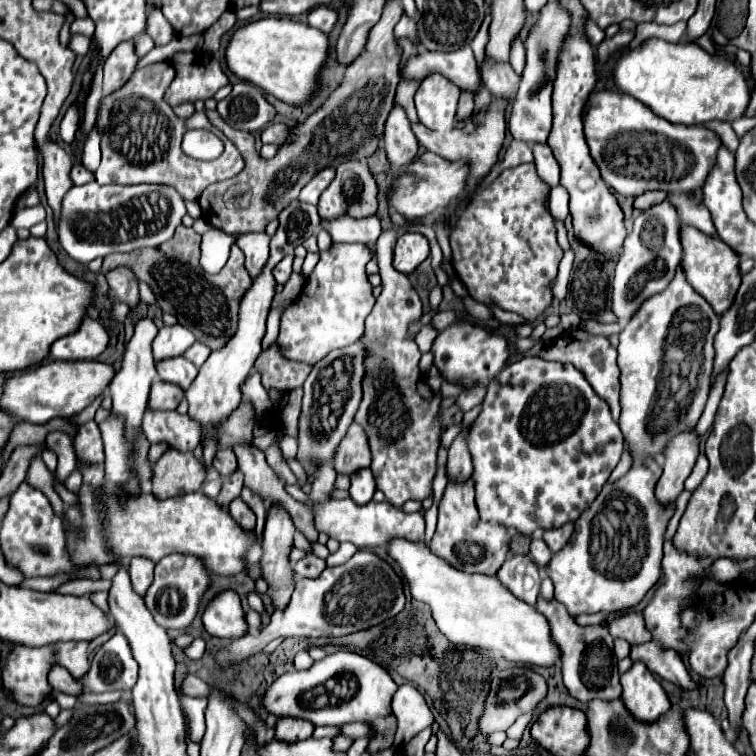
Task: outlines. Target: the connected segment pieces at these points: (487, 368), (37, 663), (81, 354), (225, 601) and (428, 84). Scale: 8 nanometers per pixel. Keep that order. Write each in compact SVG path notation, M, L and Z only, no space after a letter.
M456 321L436 337L432 353L434 353L434 365L446 375L446 381L462 381L464 387L470 387L476 381L488 383L490 377L502 371L512 353L512 347L506 343L504 337L490 335L480 325Z
M12 643L12 649L6 655L6 663L2 667L2 687L10 693L10 697L24 707L38 707L42 701L46 701L52 693L52 687L48 683L48 671L54 665L62 665L68 669L68 673L74 679L80 679L88 673L90 661L88 661L88 643L54 643L44 647L24 647L20 643Z
M86 315L76 333L60 337L60 341L52 343L50 357L62 361L92 361L106 349L106 345L106 329L96 319Z
M234 591L220 593L202 615L204 627L214 637L236 639L248 633L248 623L244 619L244 611L240 599Z
M442 75L426 77L414 95L420 123L432 131L454 129L458 95L460 89L446 77Z

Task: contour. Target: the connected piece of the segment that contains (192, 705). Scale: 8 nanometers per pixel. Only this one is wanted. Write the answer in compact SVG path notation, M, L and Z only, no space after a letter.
M192 697L180 699L182 711L186 713L186 719L188 719L190 741L194 741L194 743L200 743L204 737L204 731L206 731L206 725L204 725L206 703L208 703L208 699L192 699Z

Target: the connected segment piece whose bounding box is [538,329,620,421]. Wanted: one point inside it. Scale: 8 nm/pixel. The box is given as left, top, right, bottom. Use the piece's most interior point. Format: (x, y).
(592, 354)

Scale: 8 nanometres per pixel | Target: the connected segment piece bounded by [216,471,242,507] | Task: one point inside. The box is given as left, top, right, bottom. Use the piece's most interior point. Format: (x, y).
(232, 486)

